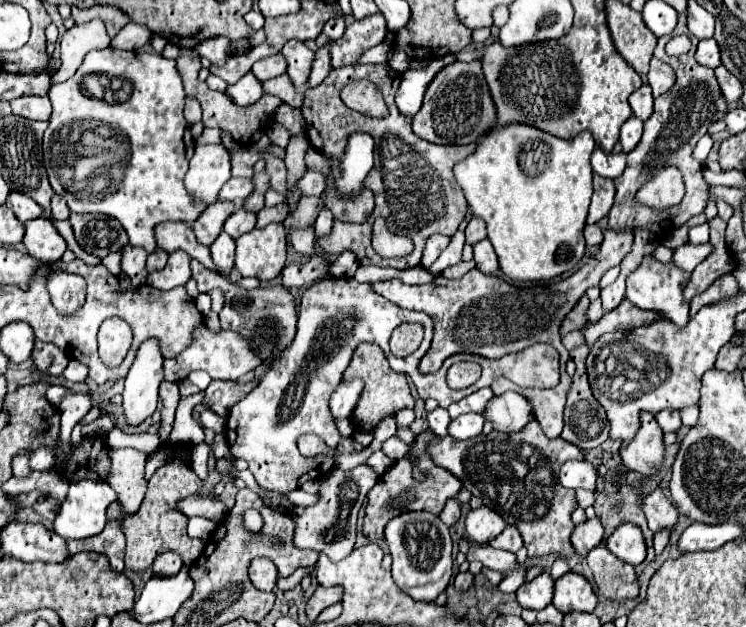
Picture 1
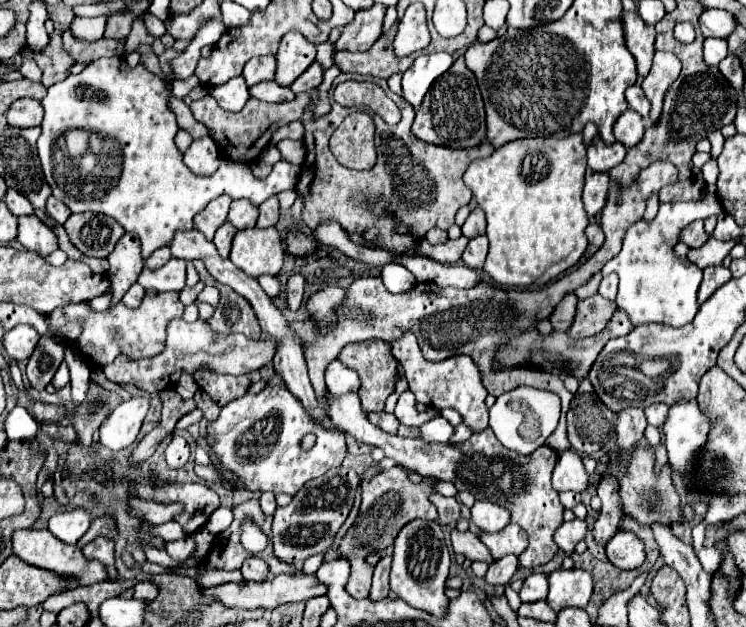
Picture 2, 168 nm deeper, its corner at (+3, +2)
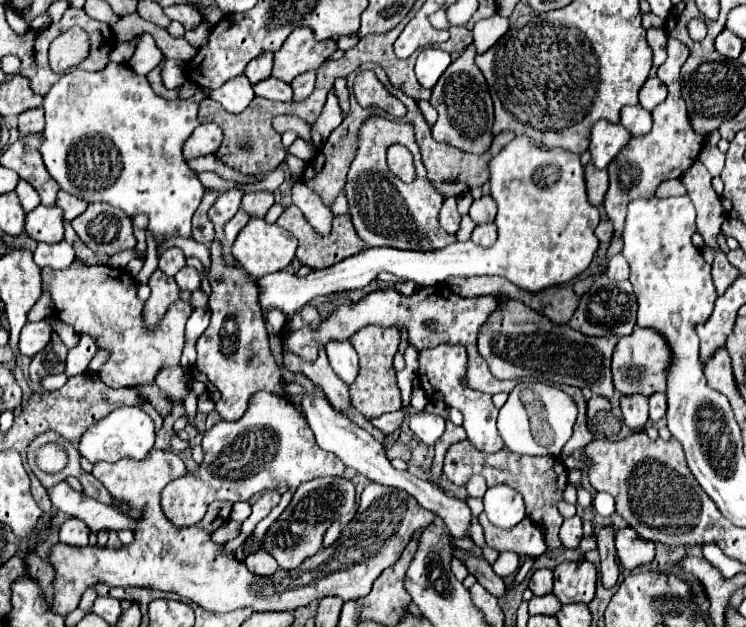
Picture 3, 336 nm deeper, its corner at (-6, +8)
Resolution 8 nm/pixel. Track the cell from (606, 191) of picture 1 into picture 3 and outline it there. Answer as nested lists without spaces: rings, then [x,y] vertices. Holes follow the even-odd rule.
[[[593,163],[585,165],[585,187],[587,187],[587,199],[591,205],[601,205],[603,197],[607,193],[609,177],[605,169],[597,169]]]

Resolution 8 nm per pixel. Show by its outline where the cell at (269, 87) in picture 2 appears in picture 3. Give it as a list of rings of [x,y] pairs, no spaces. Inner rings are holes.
[[[275,77],[259,81],[257,85],[253,85],[253,91],[257,97],[271,99],[271,101],[291,101],[293,99],[291,85],[281,79],[275,79]]]

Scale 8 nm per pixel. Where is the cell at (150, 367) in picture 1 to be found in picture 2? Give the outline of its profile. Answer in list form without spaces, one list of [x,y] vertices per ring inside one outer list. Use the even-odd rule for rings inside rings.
[[[142,395],[122,401],[108,417],[108,421],[100,427],[100,443],[114,451],[132,445],[134,439],[138,437],[140,425],[148,409],[150,409],[150,401]]]

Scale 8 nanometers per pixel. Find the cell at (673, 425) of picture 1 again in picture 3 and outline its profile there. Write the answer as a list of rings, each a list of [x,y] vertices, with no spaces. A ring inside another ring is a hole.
[[[653,393],[649,397],[649,419],[655,423],[665,417],[665,393]]]

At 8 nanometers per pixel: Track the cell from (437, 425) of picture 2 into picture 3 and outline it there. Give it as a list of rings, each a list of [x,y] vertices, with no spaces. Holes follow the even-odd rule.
[[[419,411],[409,417],[409,429],[413,435],[423,441],[425,445],[435,445],[435,441],[443,435],[445,431],[445,419],[439,415],[433,415],[429,411]]]

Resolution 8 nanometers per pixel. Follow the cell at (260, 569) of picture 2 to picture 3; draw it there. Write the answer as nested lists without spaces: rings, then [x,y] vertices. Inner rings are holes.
[[[257,551],[255,555],[249,555],[245,559],[245,565],[251,573],[261,575],[261,577],[269,577],[279,569],[277,561],[273,561],[273,557],[269,557],[269,553],[265,553],[265,551]]]

